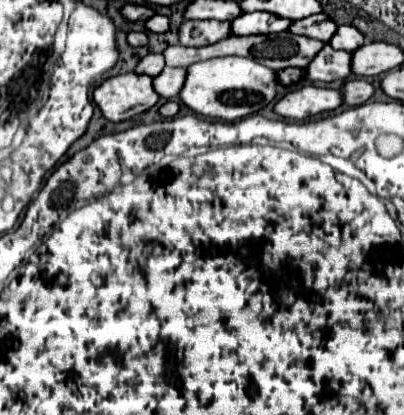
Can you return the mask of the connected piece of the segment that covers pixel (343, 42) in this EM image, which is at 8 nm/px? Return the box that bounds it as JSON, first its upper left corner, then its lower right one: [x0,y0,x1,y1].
[330,26,366,52]

